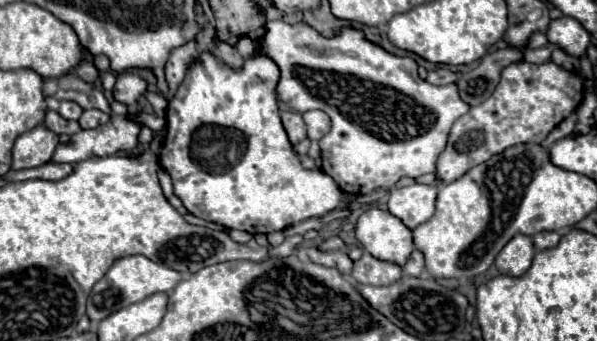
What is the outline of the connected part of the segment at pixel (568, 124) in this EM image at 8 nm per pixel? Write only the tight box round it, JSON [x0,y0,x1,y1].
[541,113,577,147]

